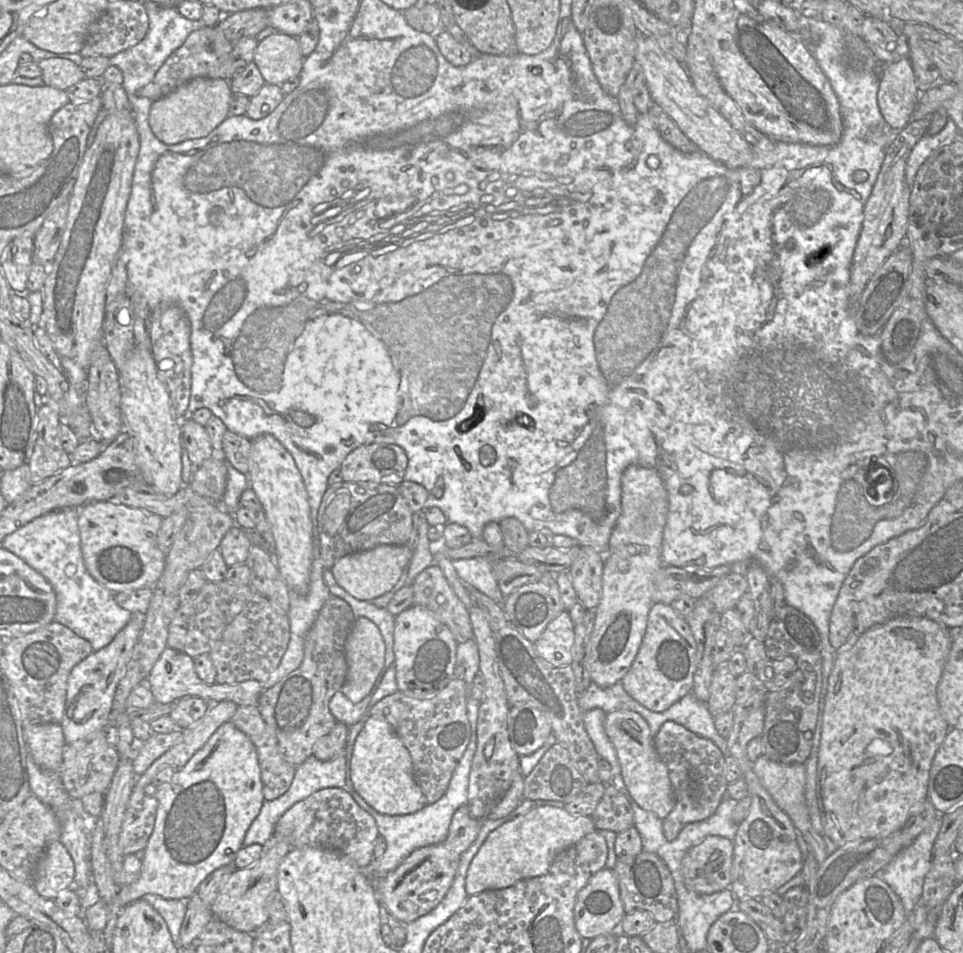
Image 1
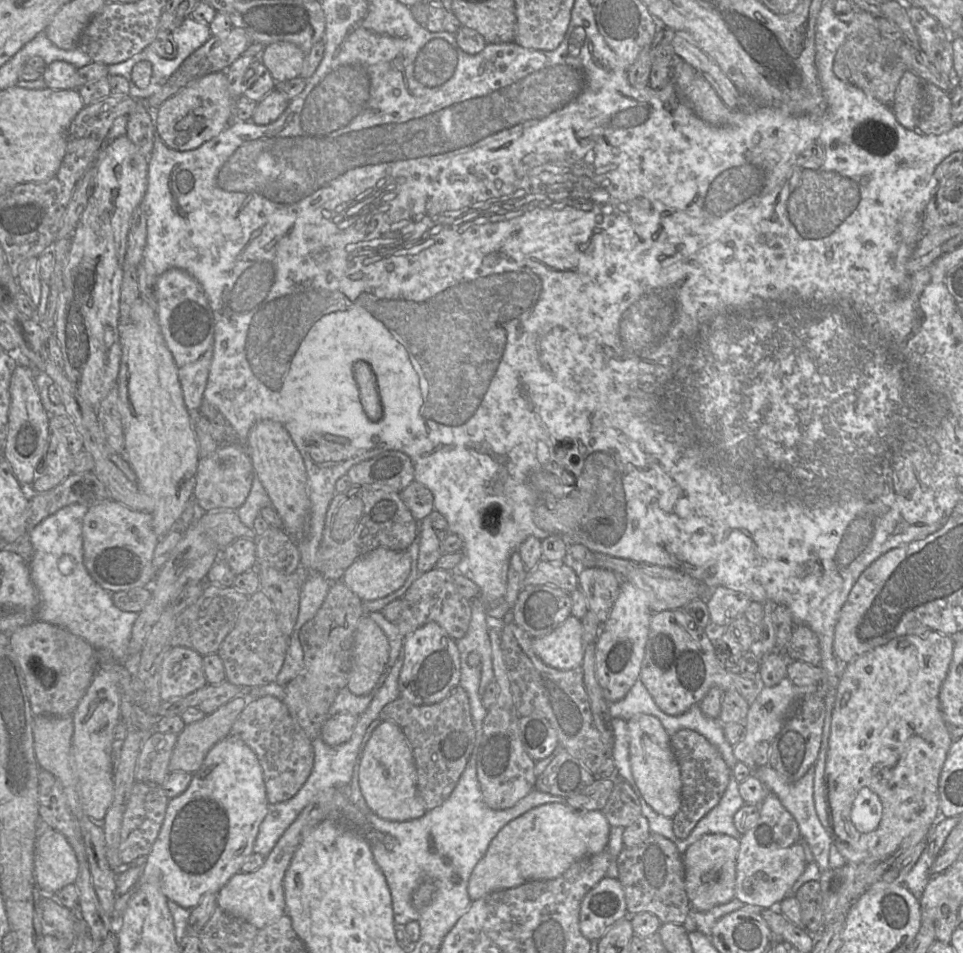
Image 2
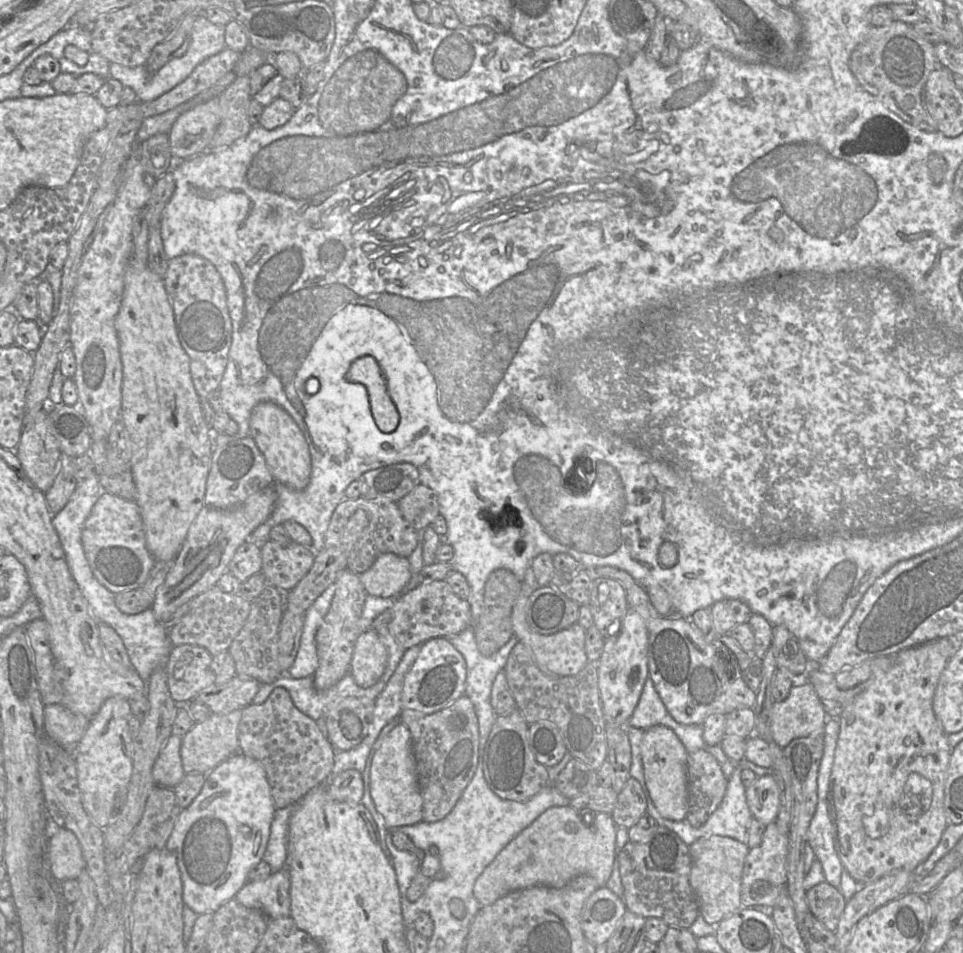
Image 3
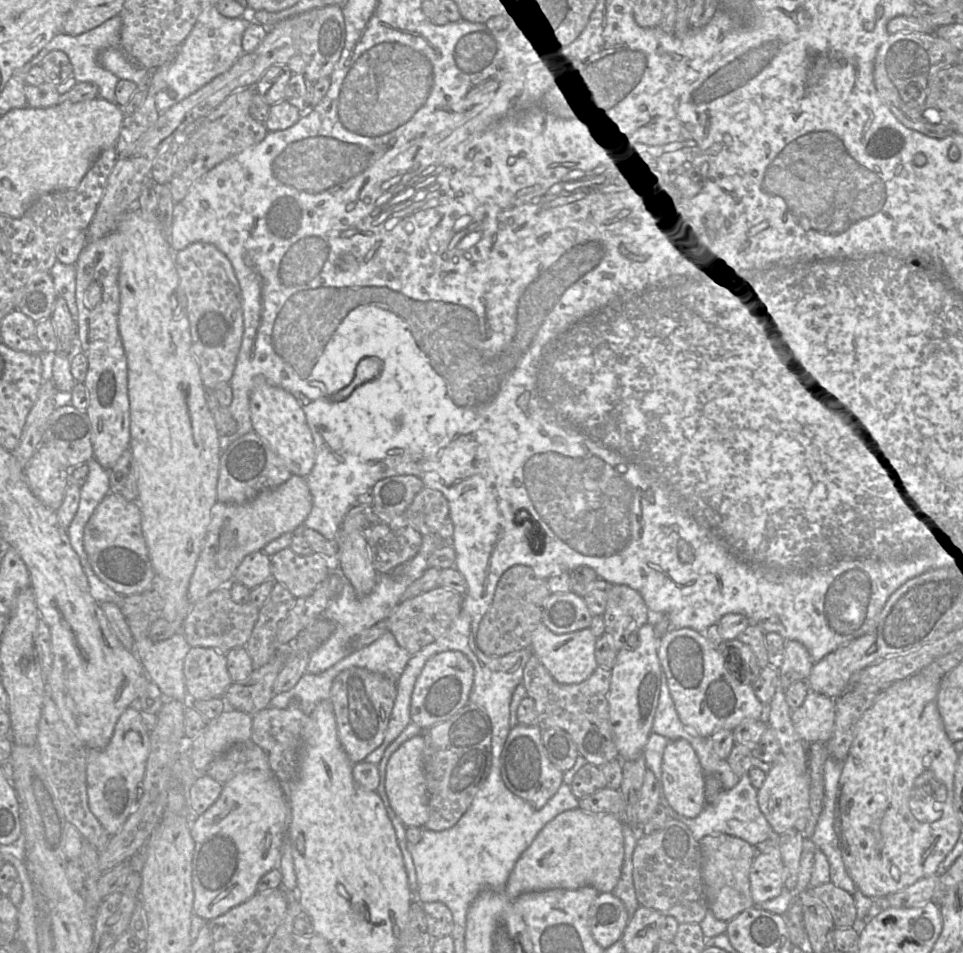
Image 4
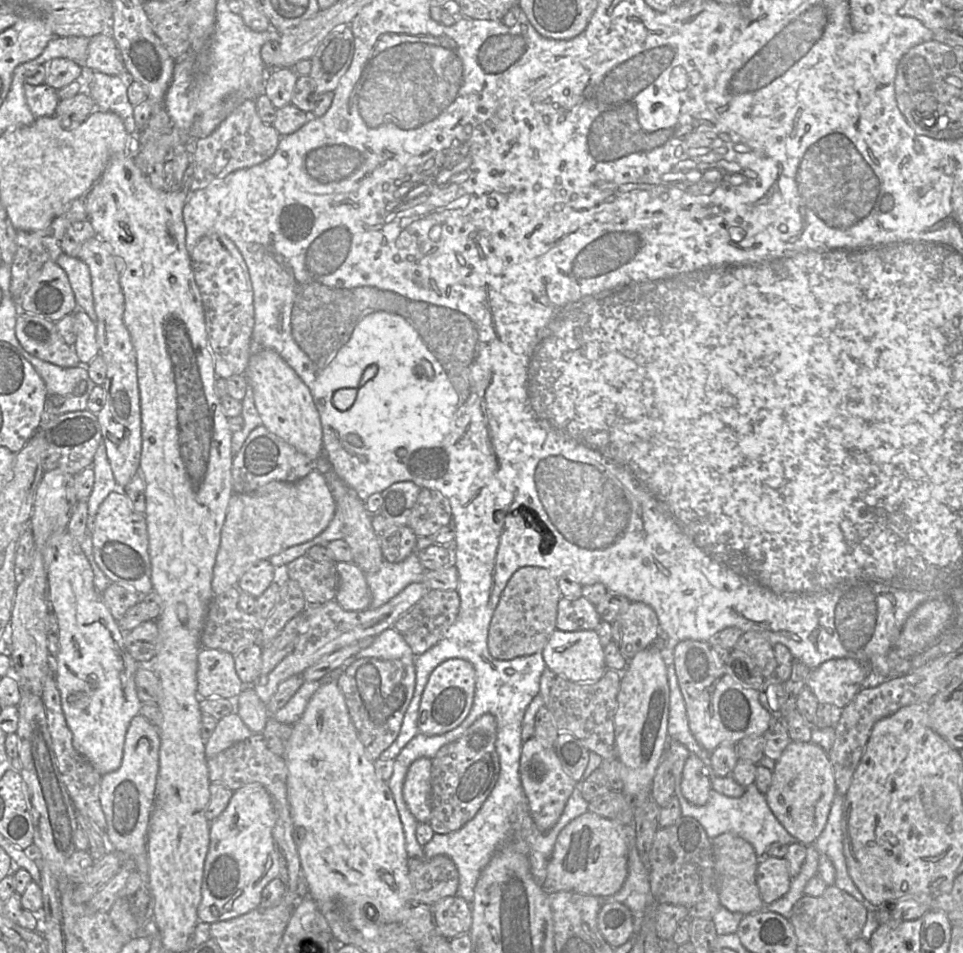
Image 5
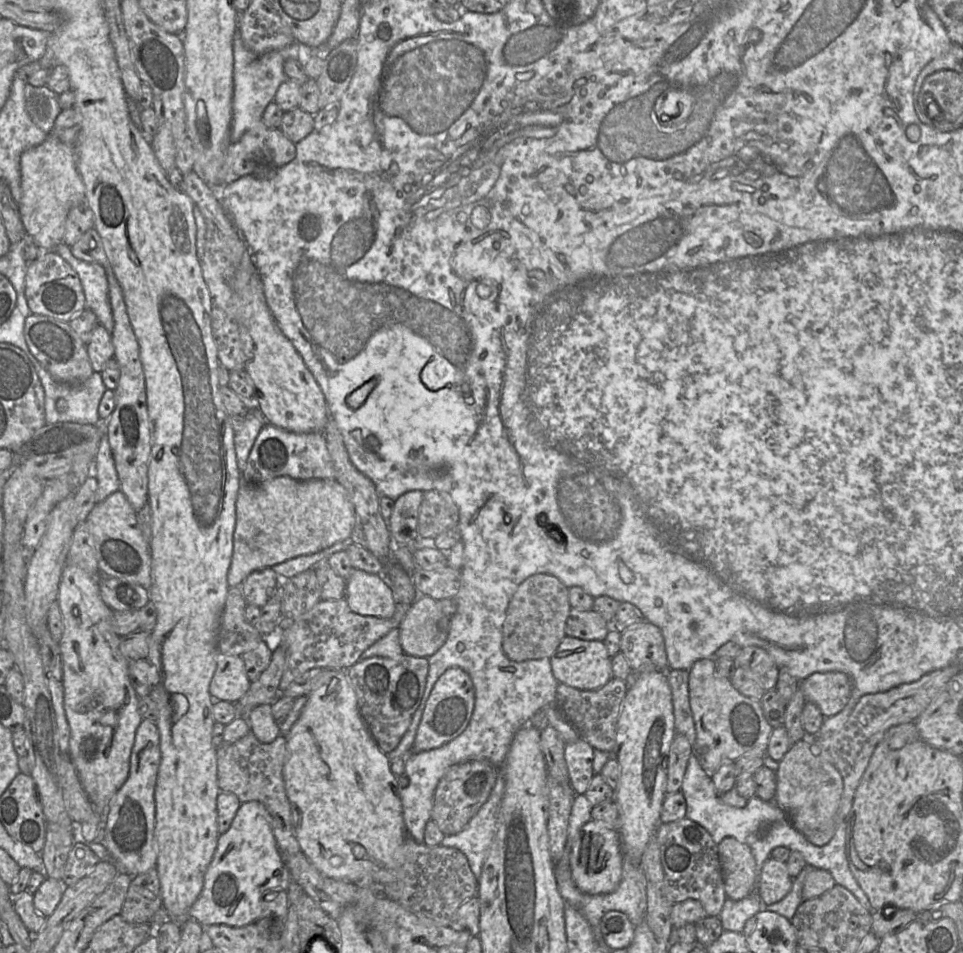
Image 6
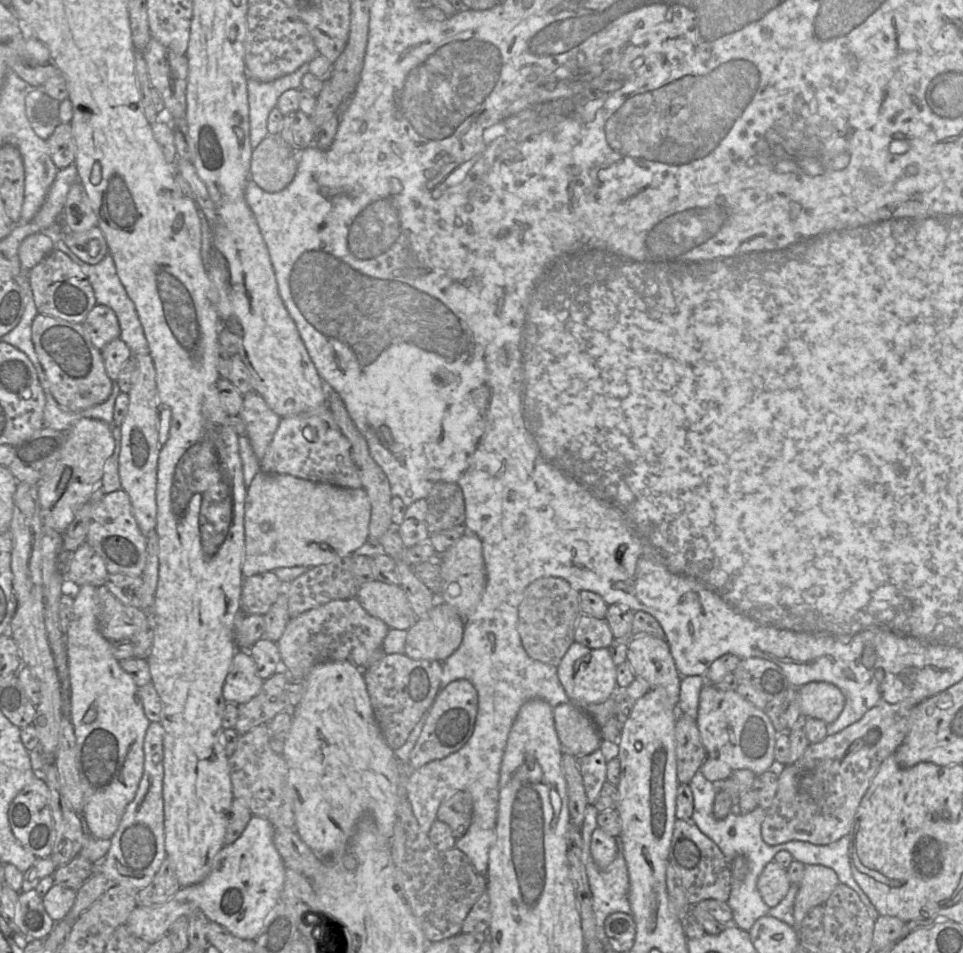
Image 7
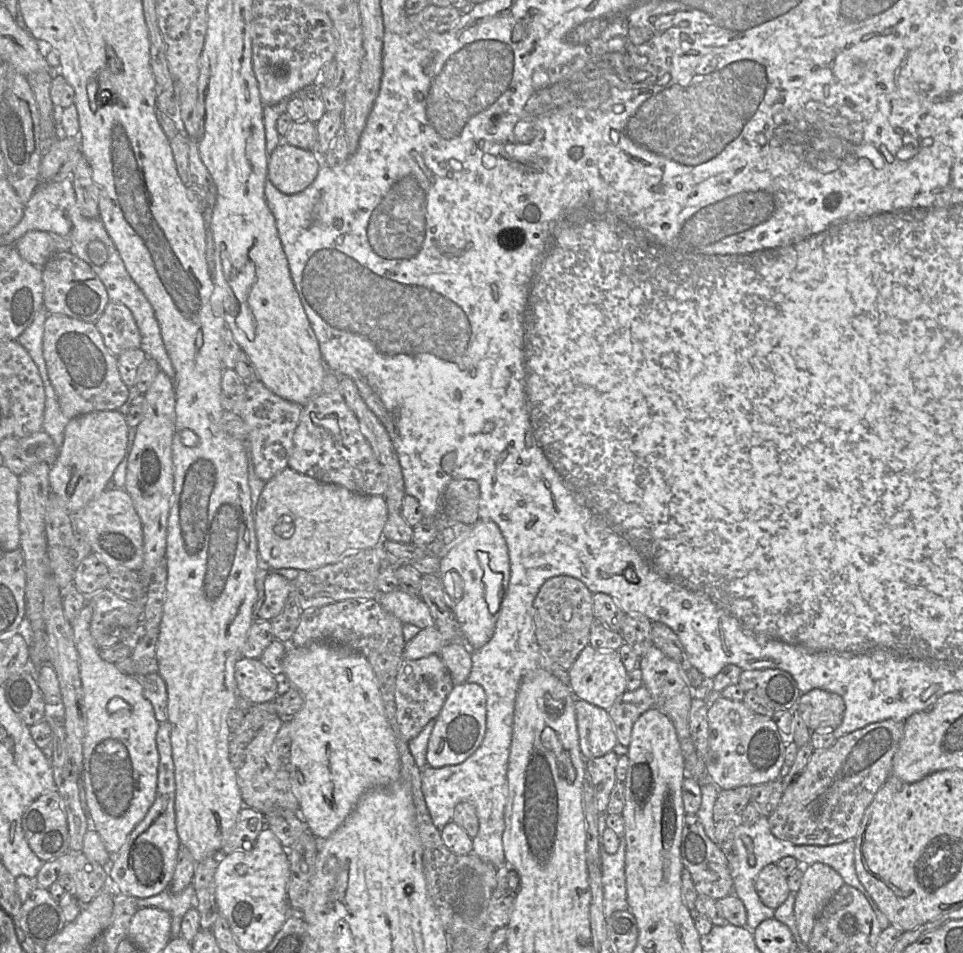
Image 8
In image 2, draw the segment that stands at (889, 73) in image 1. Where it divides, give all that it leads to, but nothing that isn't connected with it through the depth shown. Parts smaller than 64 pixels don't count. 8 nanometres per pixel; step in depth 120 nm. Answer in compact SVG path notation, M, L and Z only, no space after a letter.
M912 70L901 77L895 92L891 110L897 121L906 129L916 129L924 82Z

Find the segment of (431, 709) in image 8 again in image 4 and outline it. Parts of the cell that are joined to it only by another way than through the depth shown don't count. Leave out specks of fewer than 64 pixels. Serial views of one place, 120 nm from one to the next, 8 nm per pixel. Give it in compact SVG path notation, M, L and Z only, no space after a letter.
M361 667L347 668L334 679L329 699L334 709L338 738L353 764L366 762L366 756L382 744L396 694L396 681Z

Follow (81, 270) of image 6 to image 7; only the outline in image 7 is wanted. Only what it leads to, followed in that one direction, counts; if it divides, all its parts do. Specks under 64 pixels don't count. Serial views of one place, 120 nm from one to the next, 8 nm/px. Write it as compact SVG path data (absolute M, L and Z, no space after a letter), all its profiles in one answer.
M60 219L57 222L57 226L53 230L42 231L45 233L50 233L56 240L55 249L58 249L68 255L76 264L78 264L87 276L95 295L97 304L105 305L110 307L116 314L119 326L120 335L119 338L127 344L131 349L133 354L138 355L149 355L149 347L144 335L143 327L139 320L135 305L133 301L129 298L123 284L121 283L114 263L112 255L108 252L107 255L97 264L88 264L78 258L66 245L60 240L60 236L64 232L69 232L64 229L63 223Z

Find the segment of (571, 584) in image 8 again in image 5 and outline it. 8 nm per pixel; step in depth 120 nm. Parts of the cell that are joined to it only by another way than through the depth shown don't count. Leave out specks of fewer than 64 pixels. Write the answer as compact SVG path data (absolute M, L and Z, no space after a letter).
M525 566L514 572L501 594L489 625L487 646L491 656L498 660L512 660L541 653L556 630L561 598L557 579L546 569Z

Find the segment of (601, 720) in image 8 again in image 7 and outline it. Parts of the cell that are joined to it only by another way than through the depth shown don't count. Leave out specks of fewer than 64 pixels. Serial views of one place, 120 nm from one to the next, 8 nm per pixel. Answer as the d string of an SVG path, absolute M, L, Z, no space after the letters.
M572 701L553 707L555 729L563 752L574 757L599 749L601 735L586 712Z

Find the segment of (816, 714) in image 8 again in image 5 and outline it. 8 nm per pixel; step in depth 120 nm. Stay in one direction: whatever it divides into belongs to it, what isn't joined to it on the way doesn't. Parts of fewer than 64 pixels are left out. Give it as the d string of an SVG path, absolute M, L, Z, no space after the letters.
M834 658L810 670L806 685L818 702L844 708L869 683L867 664L852 658Z

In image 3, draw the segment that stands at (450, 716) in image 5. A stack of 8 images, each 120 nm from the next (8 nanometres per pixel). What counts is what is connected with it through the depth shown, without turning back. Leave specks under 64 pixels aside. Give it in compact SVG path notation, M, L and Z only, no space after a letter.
M445 637L425 641L407 672L402 690L402 708L424 714L442 710L462 696L465 691L466 662L462 654Z

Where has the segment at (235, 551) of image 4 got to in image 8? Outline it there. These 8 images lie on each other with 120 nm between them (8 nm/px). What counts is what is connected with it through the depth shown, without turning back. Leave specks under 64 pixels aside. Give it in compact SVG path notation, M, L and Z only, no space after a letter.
M286 468L265 482L254 513L261 564L272 570L292 568L299 571L335 564L352 553L377 545L383 546L383 528L387 519L388 510L384 497L355 493Z

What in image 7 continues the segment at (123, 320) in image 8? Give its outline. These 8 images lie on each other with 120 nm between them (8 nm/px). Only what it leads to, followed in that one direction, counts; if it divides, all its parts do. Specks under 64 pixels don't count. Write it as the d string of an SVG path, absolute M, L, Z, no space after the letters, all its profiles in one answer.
M96 304L87 314L82 326L92 344L100 350L120 335L117 316L110 307L105 305Z

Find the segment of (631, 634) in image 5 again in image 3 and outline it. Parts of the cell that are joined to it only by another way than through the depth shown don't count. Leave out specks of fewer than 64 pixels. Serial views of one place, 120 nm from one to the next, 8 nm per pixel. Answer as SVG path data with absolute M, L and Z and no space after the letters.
M605 577L592 580L587 606L593 616L594 626L604 638L619 633L621 621L630 610L623 587L617 581Z

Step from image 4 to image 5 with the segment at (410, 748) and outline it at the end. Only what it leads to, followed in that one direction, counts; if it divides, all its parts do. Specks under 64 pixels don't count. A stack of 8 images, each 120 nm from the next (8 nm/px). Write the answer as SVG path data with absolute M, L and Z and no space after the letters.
M415 760L403 783L404 801L419 823L428 823L431 814L431 760Z

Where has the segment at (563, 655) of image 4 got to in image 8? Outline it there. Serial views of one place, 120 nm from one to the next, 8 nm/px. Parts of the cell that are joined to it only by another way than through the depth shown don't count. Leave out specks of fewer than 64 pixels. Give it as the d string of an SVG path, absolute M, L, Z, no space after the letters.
M587 645L568 670L568 675L570 688L577 699L606 711L626 691L627 671L615 650L597 650Z

